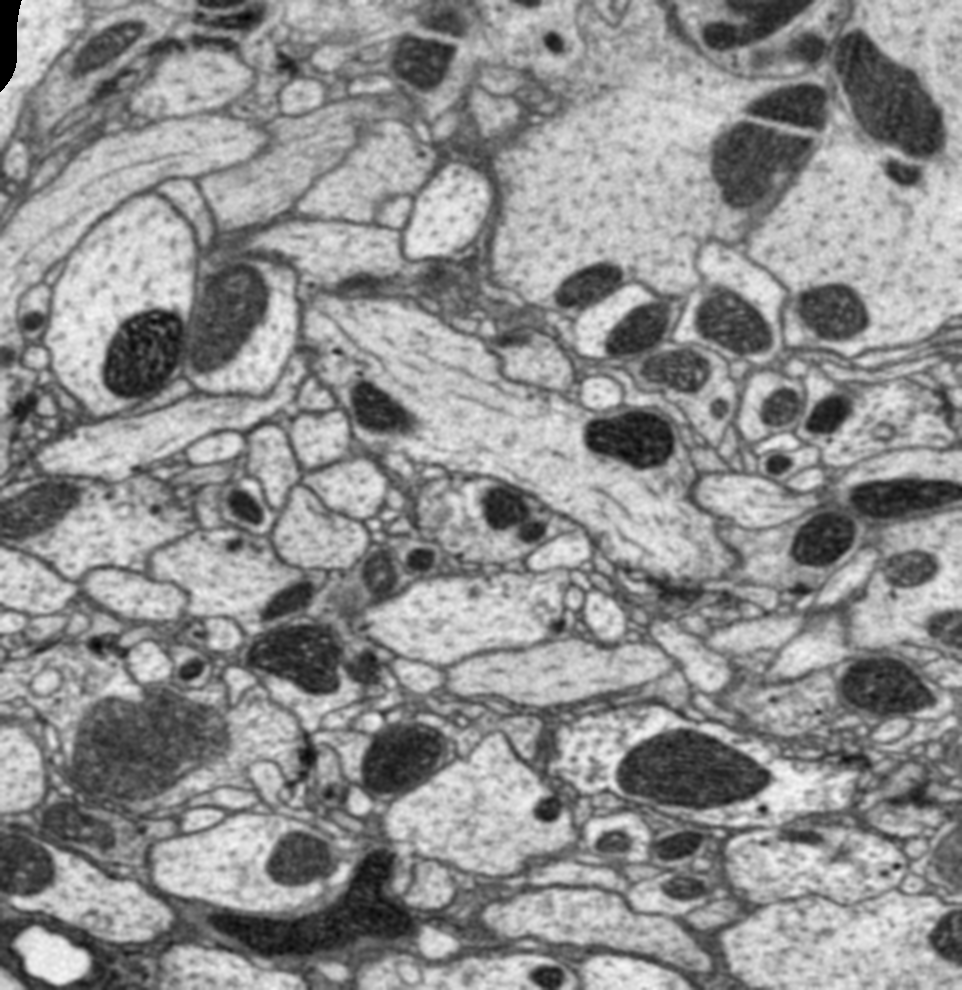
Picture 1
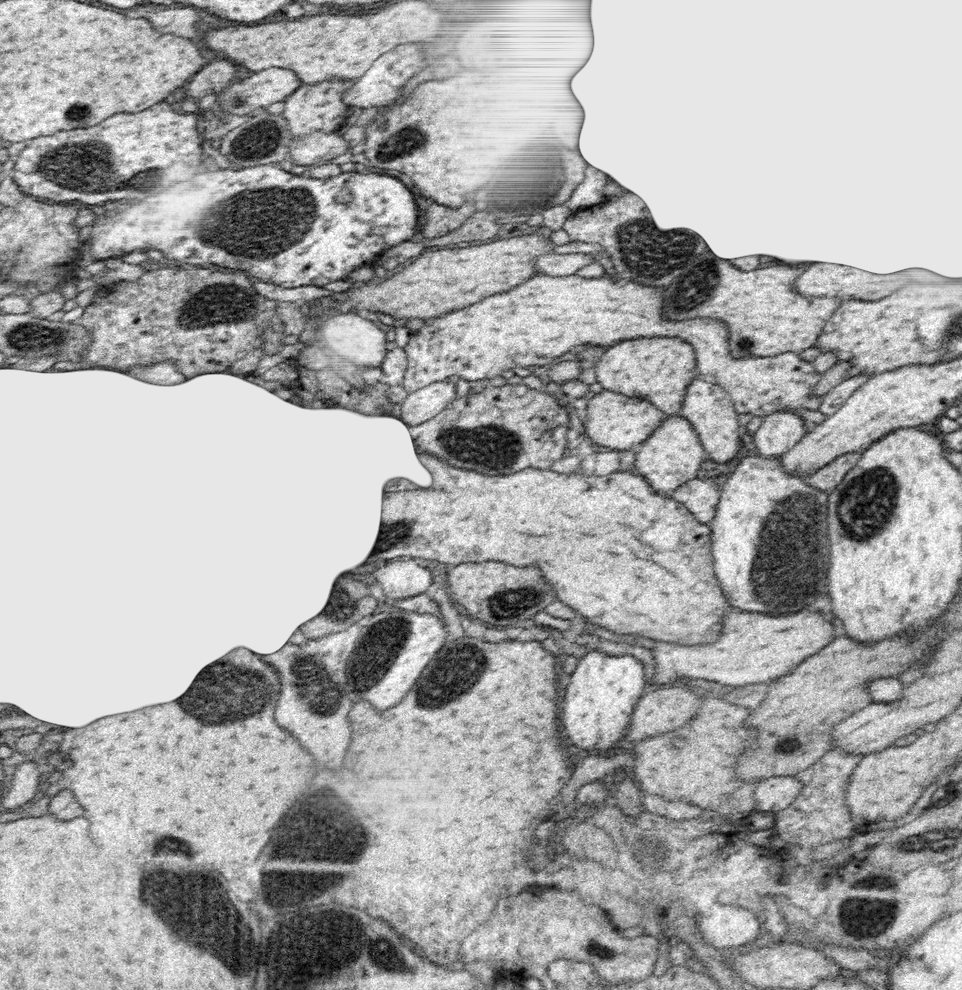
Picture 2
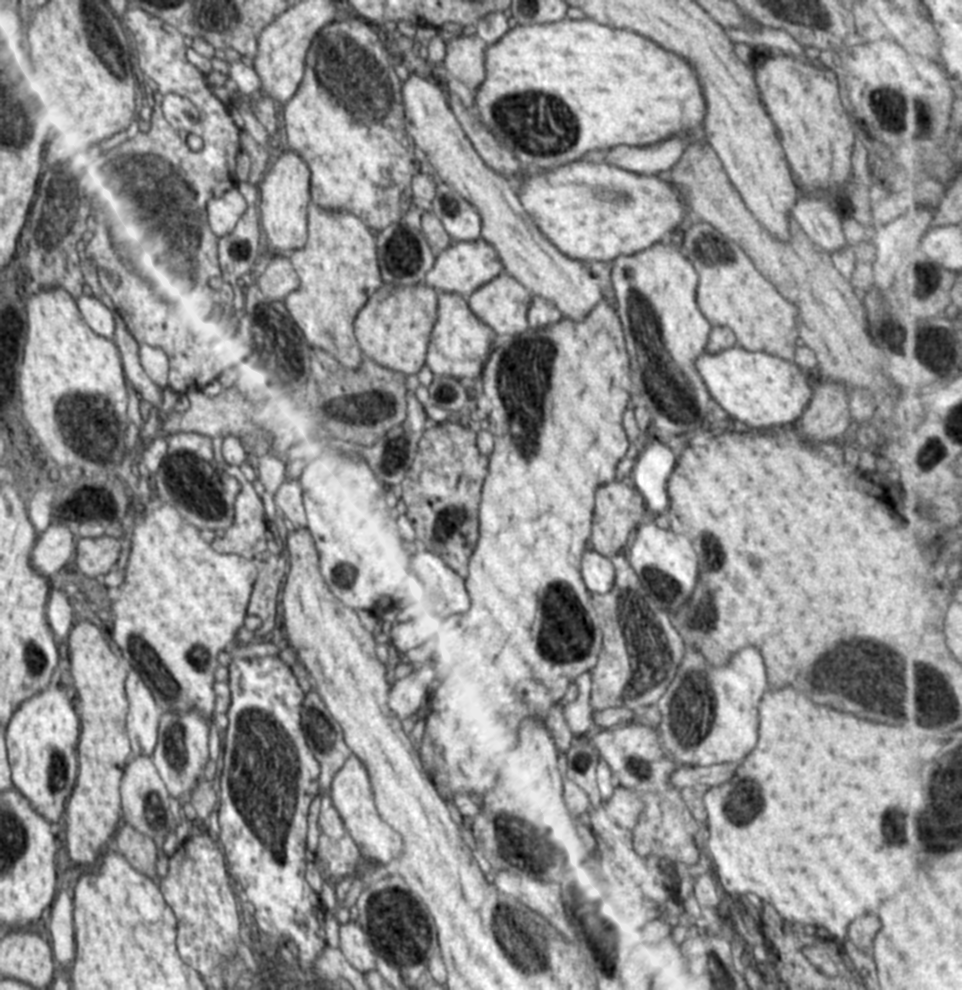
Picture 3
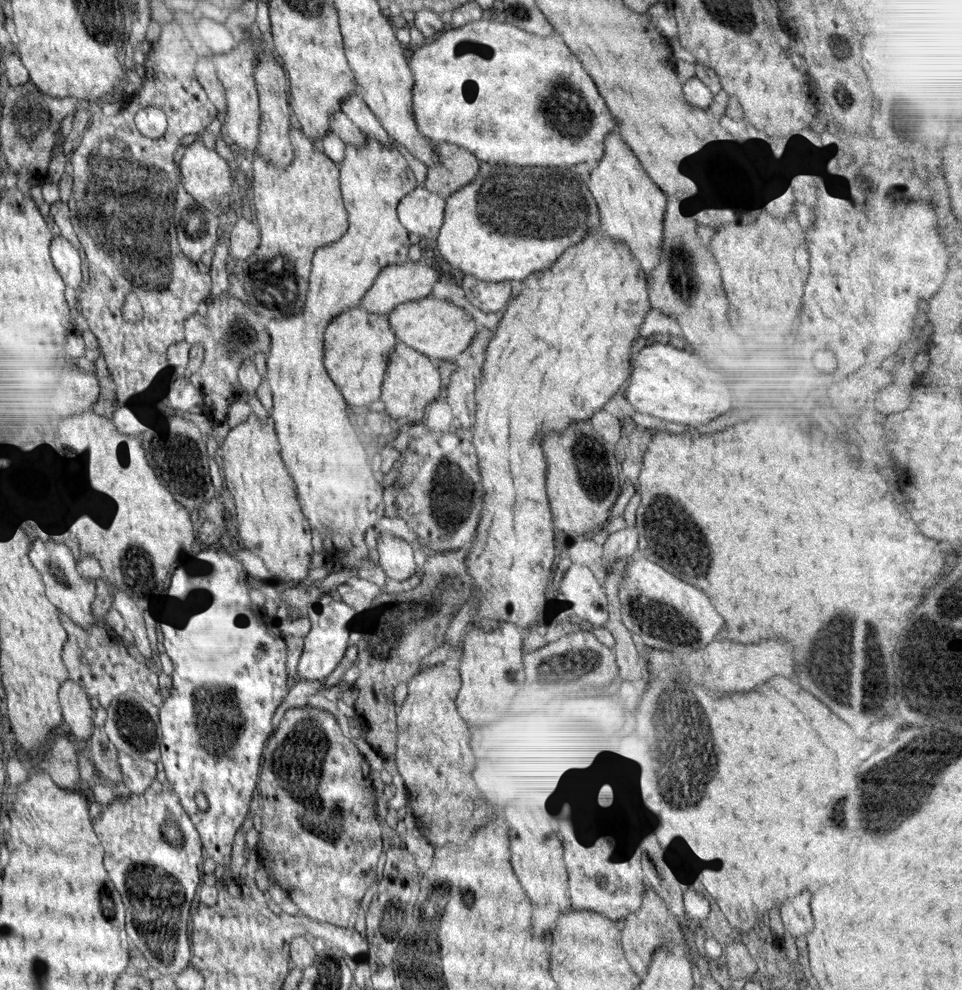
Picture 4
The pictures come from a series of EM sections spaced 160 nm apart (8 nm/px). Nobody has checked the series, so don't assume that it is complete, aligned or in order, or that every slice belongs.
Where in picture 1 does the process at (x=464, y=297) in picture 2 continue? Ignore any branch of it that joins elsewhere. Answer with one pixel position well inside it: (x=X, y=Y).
(x=553, y=675)

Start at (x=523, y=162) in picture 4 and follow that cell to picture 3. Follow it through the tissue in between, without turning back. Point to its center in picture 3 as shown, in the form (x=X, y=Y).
(x=552, y=91)

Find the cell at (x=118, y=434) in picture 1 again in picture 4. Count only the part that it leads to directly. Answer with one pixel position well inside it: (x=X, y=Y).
(x=386, y=81)

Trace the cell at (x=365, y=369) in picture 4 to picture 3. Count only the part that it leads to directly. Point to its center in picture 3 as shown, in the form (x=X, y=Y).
(x=394, y=329)

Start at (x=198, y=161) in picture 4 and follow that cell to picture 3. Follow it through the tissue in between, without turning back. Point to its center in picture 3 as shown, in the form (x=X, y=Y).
(x=223, y=212)

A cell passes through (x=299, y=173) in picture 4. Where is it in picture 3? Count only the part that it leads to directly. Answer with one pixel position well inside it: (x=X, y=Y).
(x=339, y=269)

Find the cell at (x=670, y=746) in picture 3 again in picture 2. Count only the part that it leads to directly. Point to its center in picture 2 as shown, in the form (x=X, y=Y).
(x=310, y=704)

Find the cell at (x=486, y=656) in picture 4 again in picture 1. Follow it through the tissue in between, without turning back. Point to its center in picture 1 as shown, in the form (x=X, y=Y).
(x=754, y=502)

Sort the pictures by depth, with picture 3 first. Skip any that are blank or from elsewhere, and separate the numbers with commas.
3, 1, 2, 4

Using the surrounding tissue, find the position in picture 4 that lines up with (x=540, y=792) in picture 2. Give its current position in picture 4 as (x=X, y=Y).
(x=782, y=447)

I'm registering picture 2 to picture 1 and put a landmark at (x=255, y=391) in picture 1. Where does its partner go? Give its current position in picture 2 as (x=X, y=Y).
(x=753, y=498)

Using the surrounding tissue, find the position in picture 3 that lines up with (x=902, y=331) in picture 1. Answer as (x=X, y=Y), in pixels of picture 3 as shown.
(x=742, y=855)

